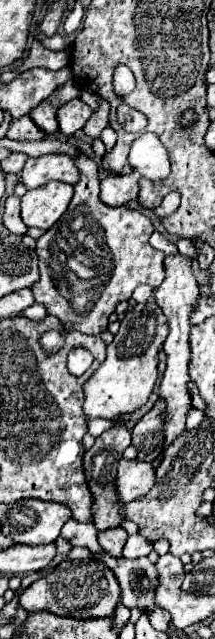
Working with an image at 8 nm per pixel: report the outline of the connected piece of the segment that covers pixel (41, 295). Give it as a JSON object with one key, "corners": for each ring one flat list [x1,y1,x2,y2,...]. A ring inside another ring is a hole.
{"corners":[[80,155,76,159,76,165,82,177,78,185,74,185,76,193,70,201,70,209,62,215,62,221,58,221,54,229,48,229,38,239,36,255,40,257,40,281,32,287,32,291,34,291,36,301,44,305,50,315,58,317,66,331,74,329,86,335,100,335,108,329,108,317,116,311,116,305,120,301,128,301,132,297,132,291,138,285,146,283,156,289,162,283,164,253,158,253,148,243,148,237,154,233,154,227,144,213,130,209,130,207,108,207,100,201,98,165,86,155]]}

